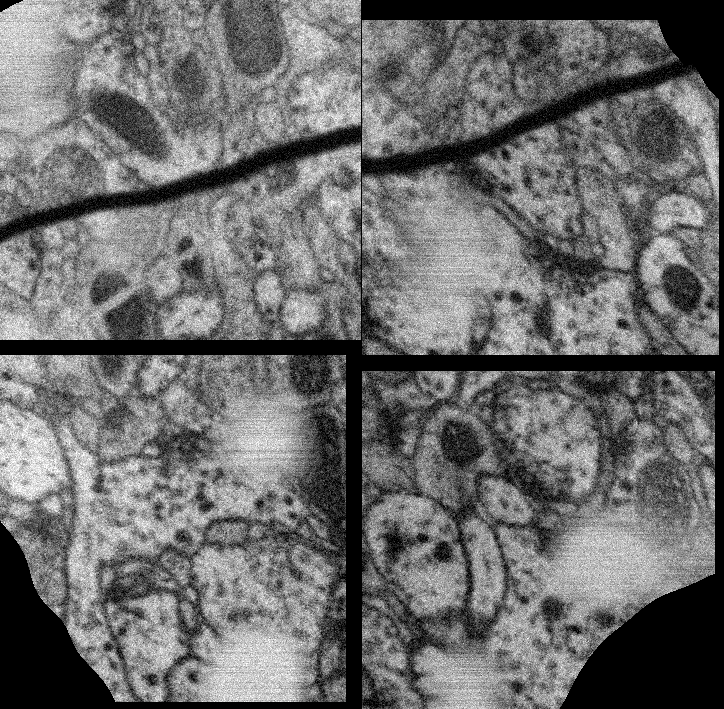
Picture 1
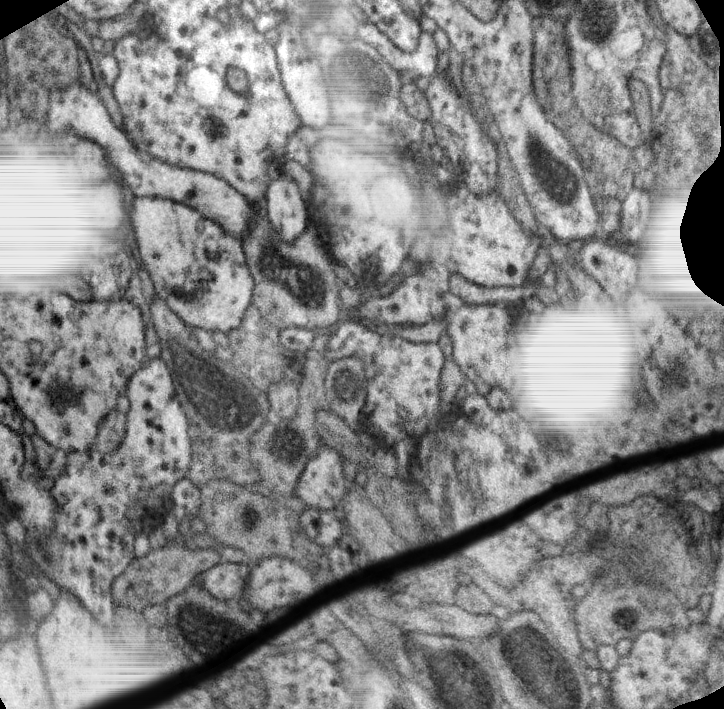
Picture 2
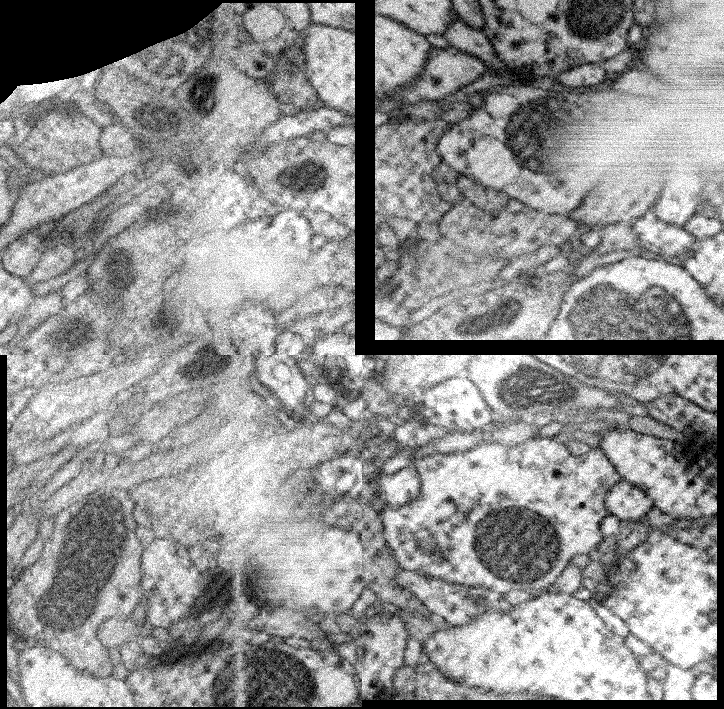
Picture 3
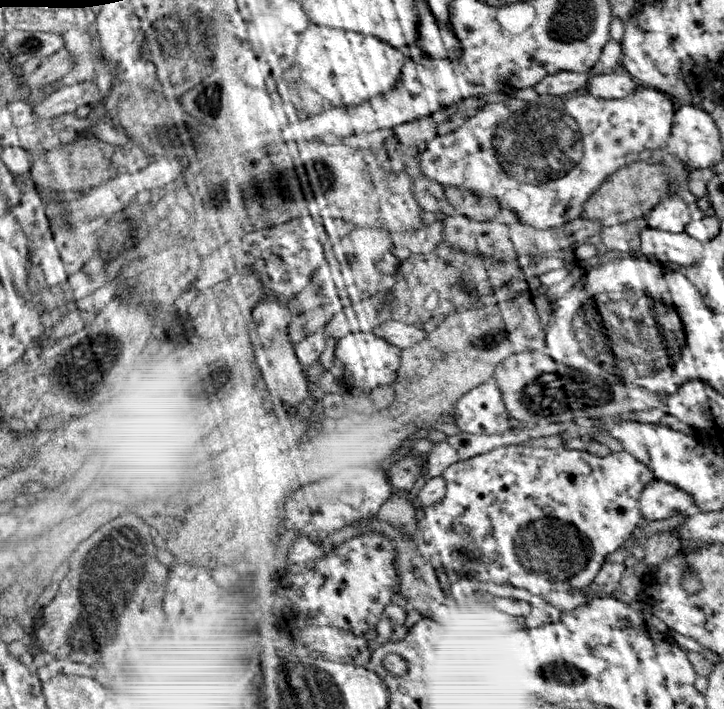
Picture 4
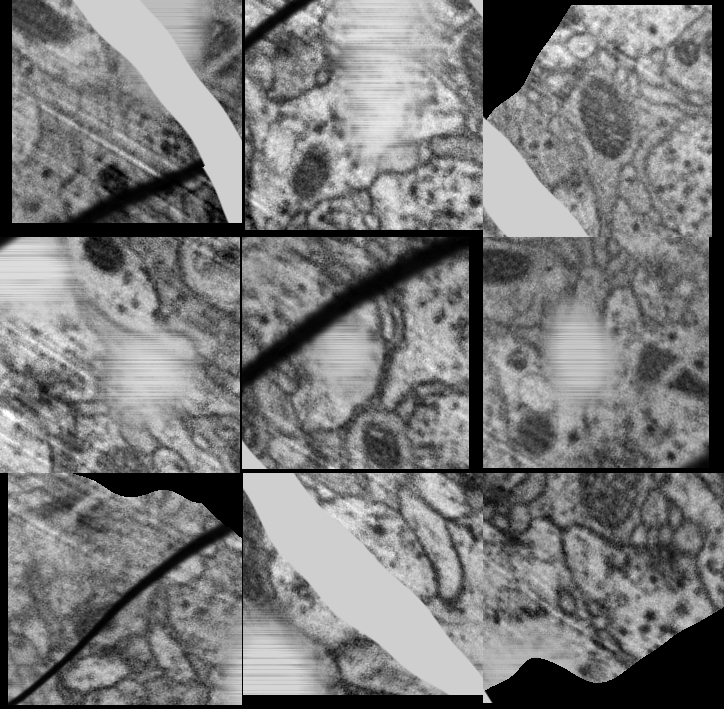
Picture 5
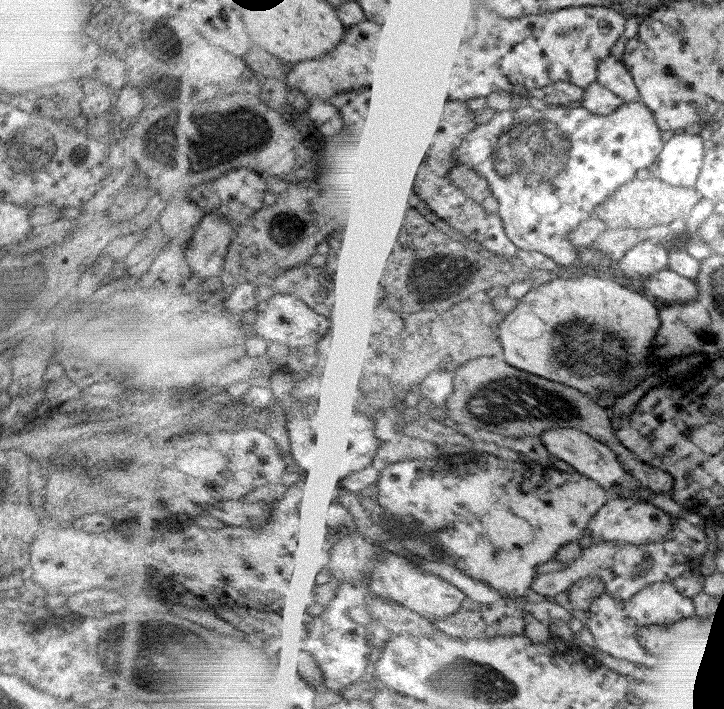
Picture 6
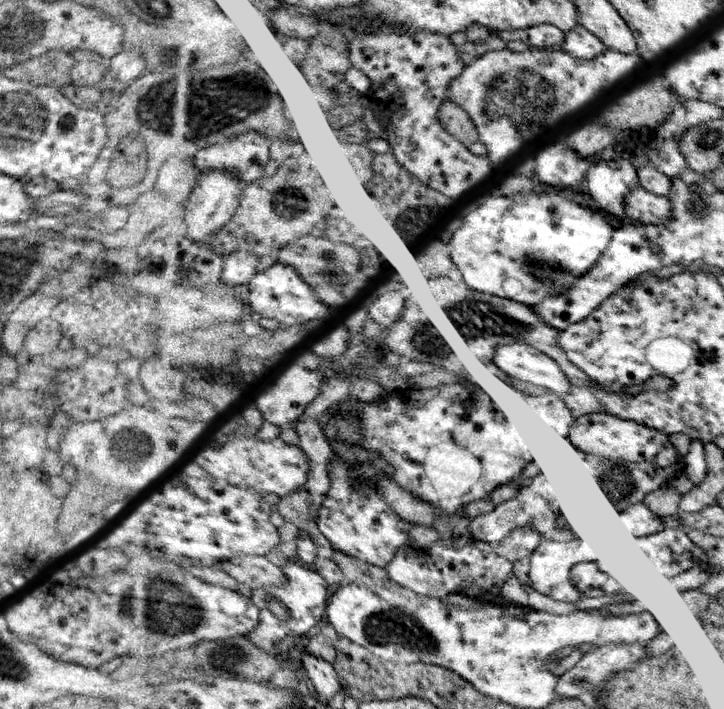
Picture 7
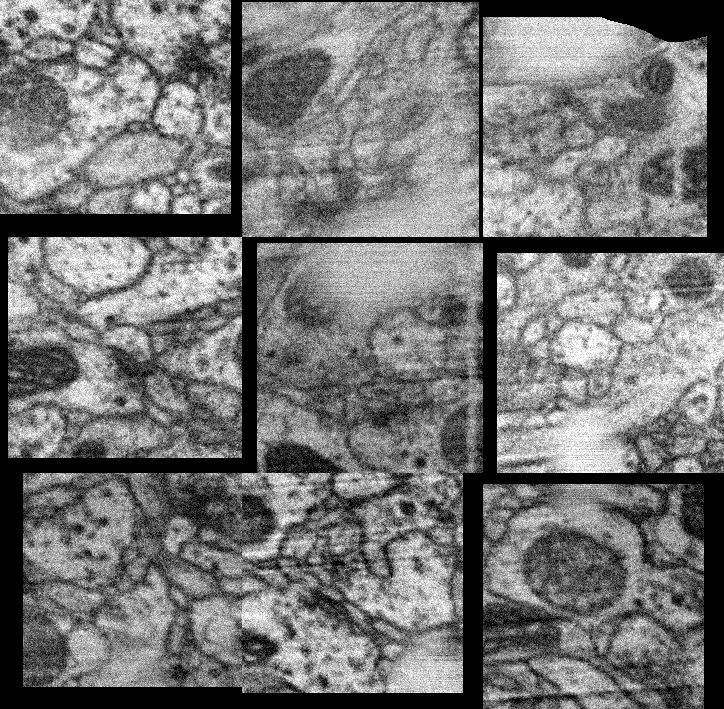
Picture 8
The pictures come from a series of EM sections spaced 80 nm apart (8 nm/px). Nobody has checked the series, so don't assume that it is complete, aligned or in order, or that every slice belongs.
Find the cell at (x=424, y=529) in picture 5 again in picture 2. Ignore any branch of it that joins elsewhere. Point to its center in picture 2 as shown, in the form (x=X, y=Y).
(x=85, y=113)

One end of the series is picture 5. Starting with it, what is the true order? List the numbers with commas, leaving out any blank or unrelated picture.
5, 1, 2, 7, 6, 8, 4, 3

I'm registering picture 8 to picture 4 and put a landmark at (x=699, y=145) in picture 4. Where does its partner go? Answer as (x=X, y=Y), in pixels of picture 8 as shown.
(x=186, y=121)

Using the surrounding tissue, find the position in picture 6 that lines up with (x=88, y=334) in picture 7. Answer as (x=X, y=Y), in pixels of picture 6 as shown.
(x=84, y=356)

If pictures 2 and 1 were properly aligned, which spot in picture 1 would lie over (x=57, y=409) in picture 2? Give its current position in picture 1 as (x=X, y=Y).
(x=222, y=583)

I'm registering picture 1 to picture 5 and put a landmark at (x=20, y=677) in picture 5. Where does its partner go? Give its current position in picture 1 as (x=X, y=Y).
(x=580, y=182)

